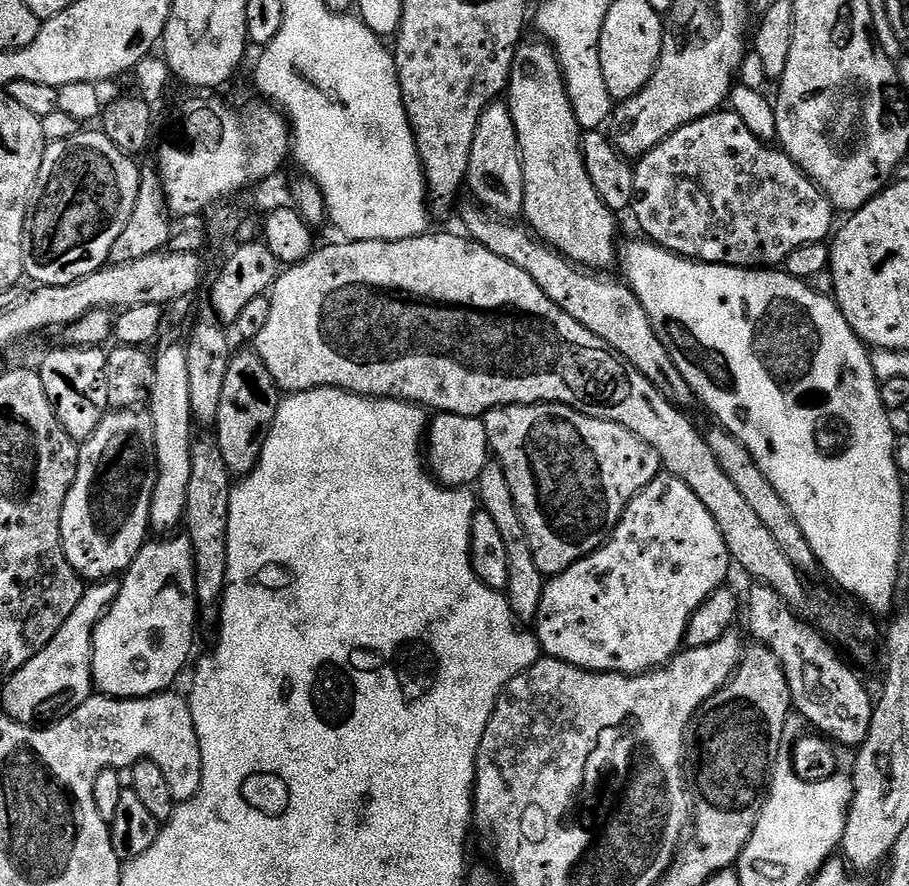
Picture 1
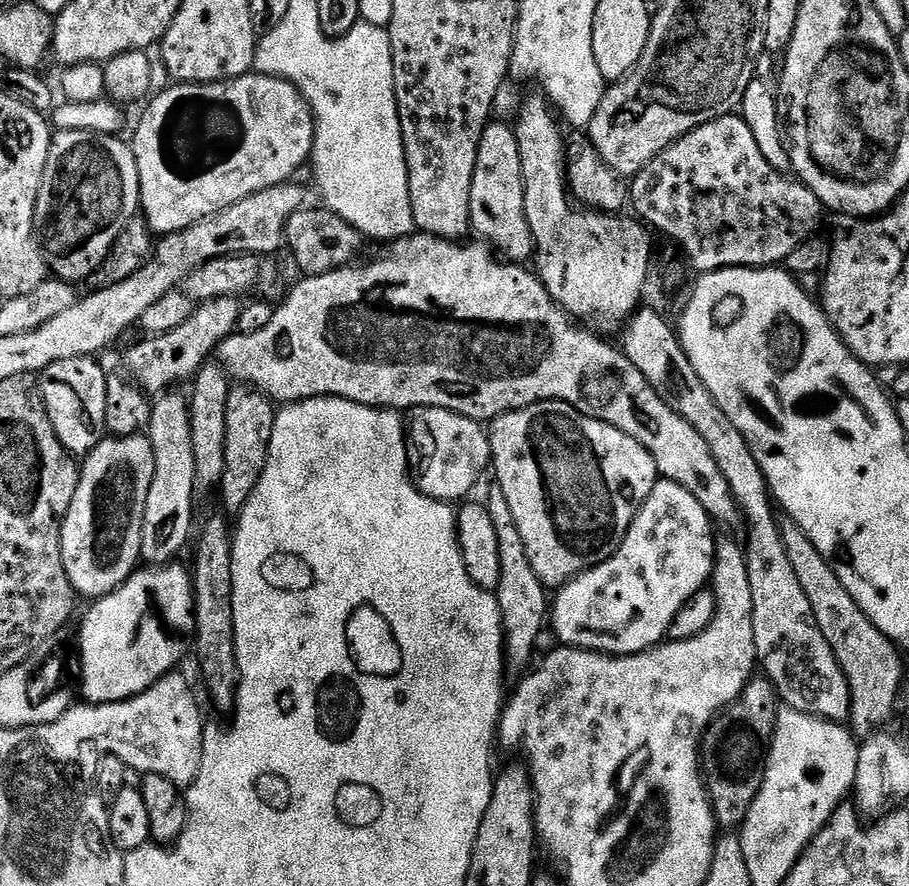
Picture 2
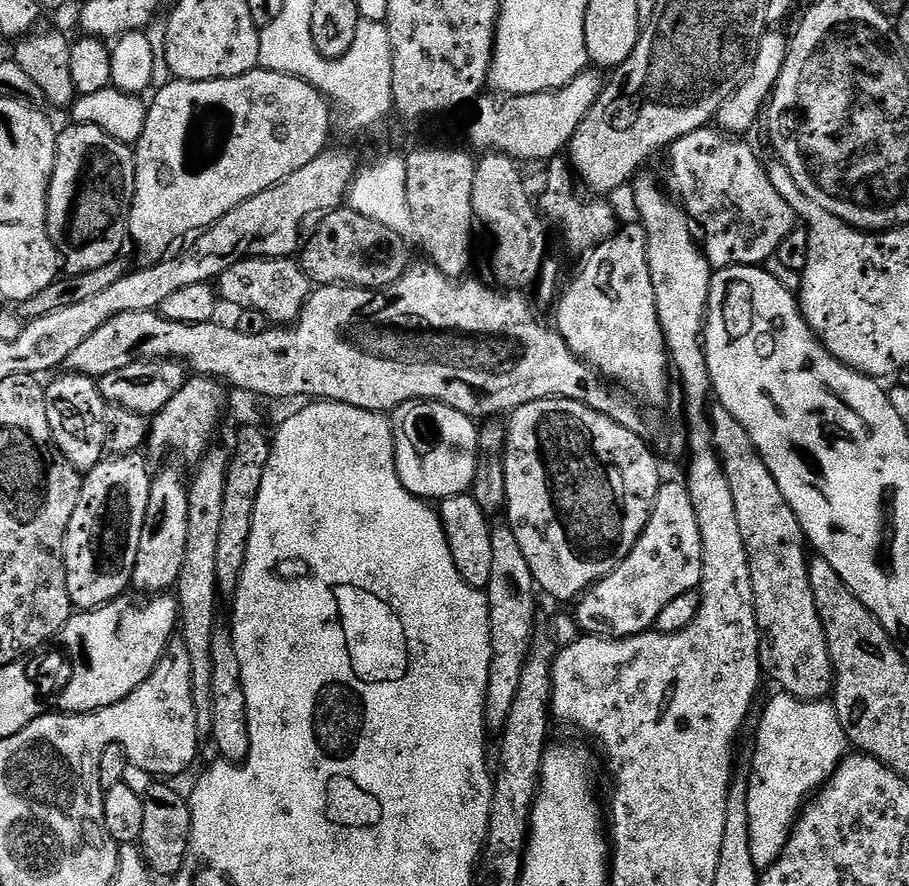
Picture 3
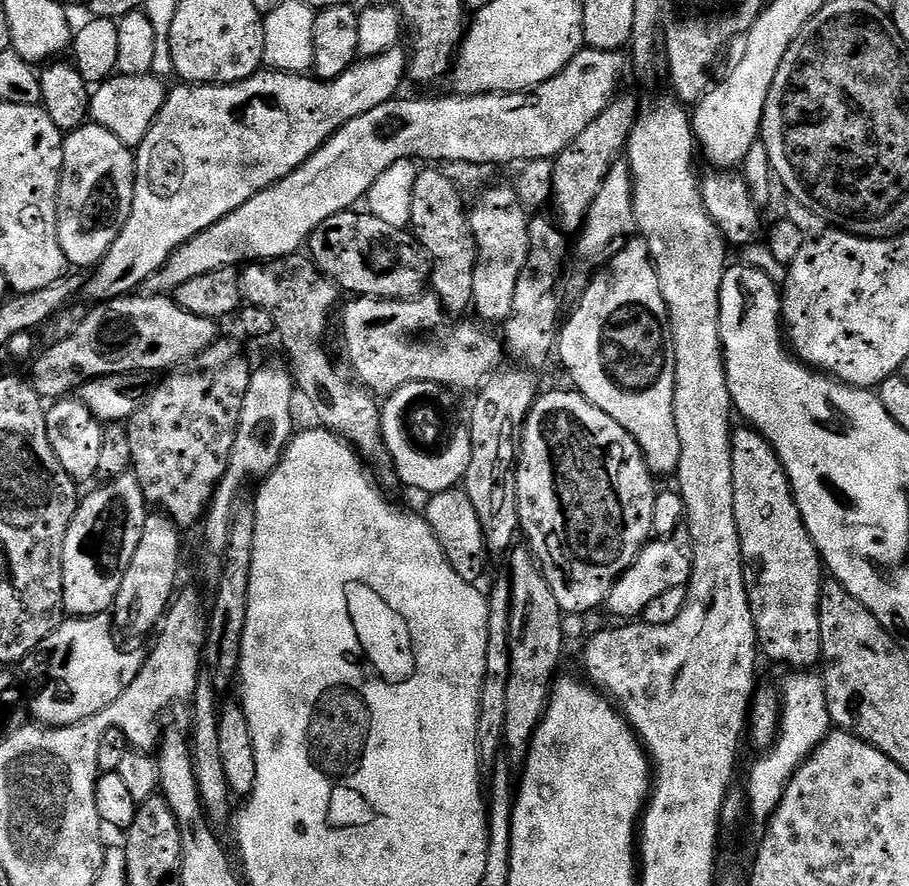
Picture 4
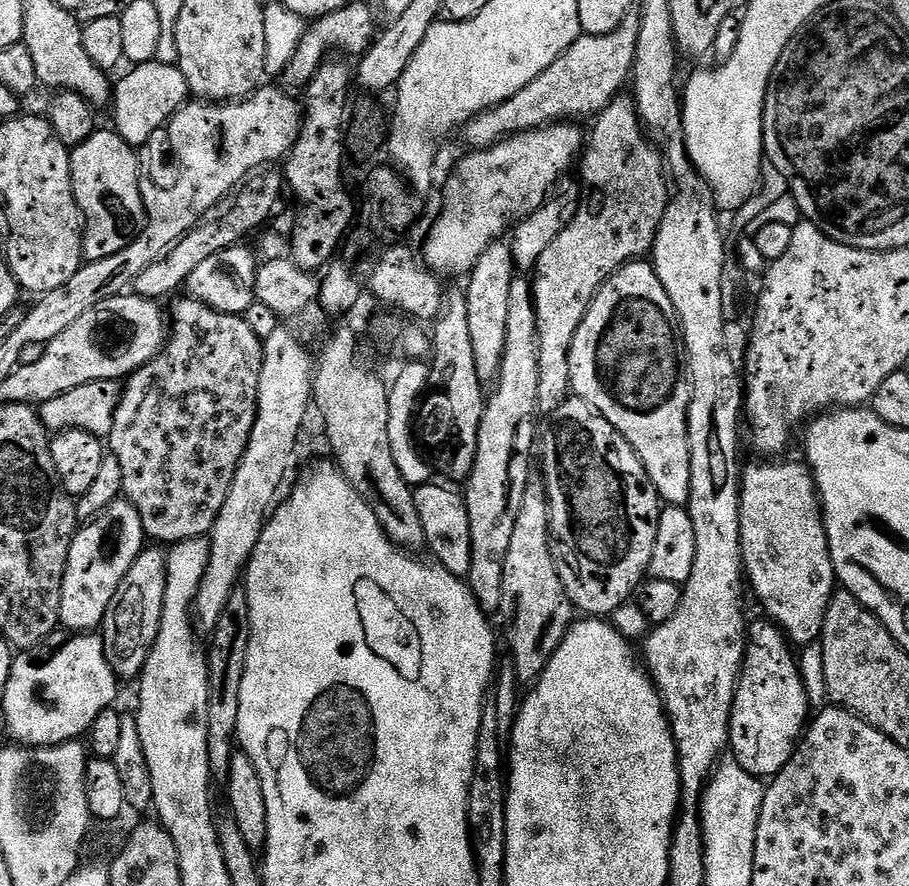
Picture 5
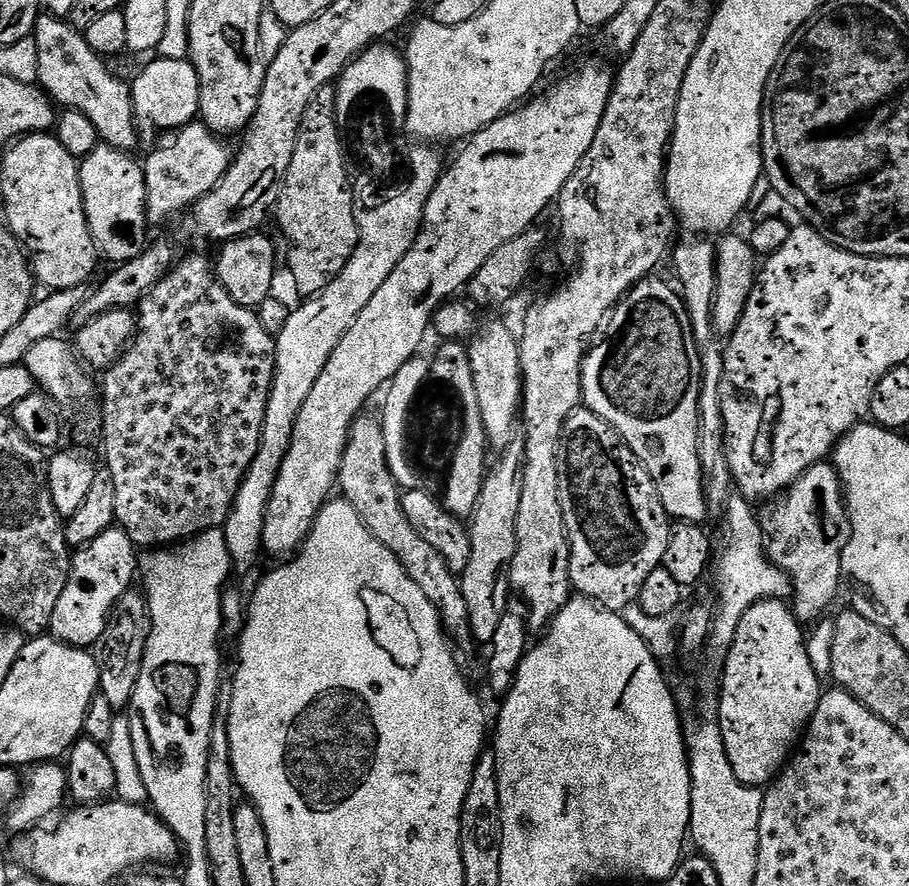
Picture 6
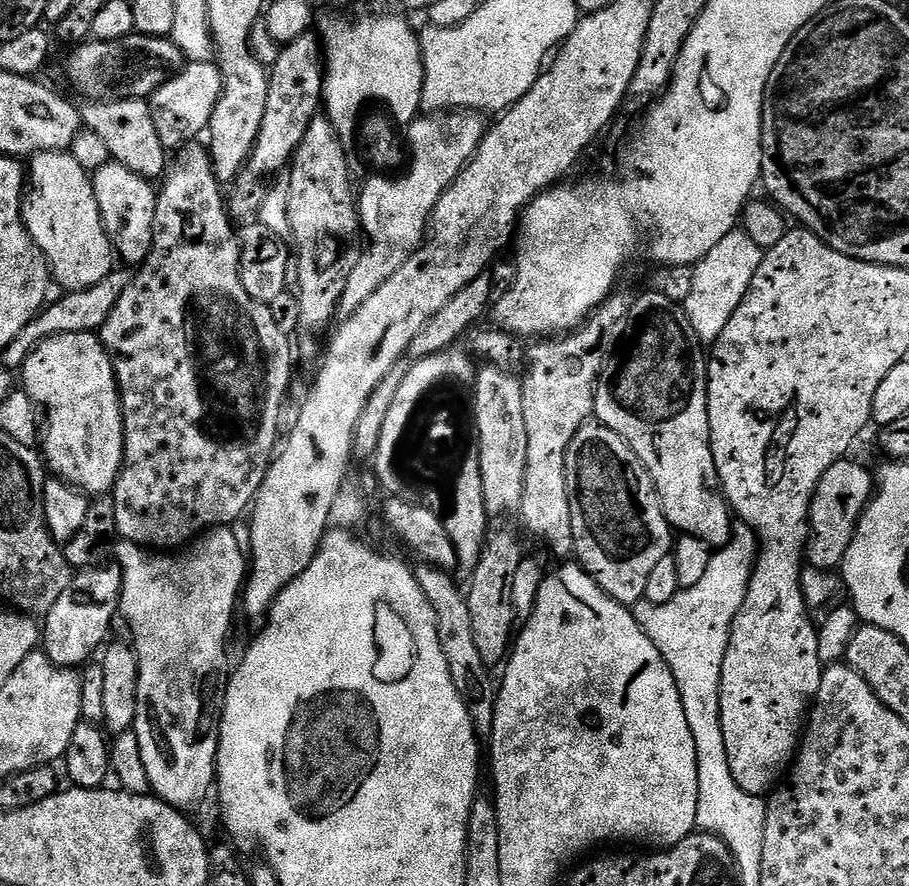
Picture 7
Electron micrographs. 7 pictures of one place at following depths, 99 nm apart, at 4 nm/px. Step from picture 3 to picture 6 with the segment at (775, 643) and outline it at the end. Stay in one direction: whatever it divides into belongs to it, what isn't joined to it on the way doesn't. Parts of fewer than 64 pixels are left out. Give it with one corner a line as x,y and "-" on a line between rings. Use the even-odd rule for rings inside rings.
821,462
803,472
783,493
780,502
773,512
763,513
764,546
768,549
768,559
792,581
790,600
797,620
816,622
835,602
840,592
840,580
842,584
844,576
842,554
852,533
846,489
835,467
831,463

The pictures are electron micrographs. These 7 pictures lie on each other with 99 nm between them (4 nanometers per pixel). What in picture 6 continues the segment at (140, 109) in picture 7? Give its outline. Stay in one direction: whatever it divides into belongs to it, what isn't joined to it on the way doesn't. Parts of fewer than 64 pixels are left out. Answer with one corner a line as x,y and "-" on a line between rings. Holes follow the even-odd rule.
41,15
36,21
34,39
38,46
38,84
57,105
86,114
98,130
101,141
112,148
131,153
136,144
138,129
132,105
129,81
119,80
107,68
105,57
90,50
83,31
67,19

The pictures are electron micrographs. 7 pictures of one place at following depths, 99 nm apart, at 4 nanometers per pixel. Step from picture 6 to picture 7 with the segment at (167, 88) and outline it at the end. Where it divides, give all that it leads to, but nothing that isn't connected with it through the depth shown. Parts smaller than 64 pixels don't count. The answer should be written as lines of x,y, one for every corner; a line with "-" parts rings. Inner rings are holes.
215,63
193,64
181,67
180,71
169,76
168,81
157,92
152,93
152,117
158,130
158,138
166,150
176,150
195,141
196,136
207,129
214,106
220,97
222,81
220,69

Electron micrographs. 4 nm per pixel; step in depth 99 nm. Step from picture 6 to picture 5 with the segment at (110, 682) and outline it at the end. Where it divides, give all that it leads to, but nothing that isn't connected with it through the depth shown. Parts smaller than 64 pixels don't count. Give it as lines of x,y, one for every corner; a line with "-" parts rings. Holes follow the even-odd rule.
148,546
134,558
134,566
126,570
118,594
110,598
110,606
104,615
102,639
104,657
117,681
135,681
150,658
158,630
162,622
162,606
166,598
166,562
165,549
160,546

